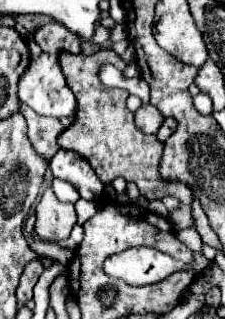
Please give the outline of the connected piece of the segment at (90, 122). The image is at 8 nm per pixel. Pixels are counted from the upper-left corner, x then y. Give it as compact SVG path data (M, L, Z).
M109 48L100 49L90 57L84 55L72 55L68 51L60 51L58 55L60 67L64 71L64 77L72 89L72 93L78 99L76 107L76 117L74 123L64 129L58 135L58 145L62 149L74 151L82 155L94 173L104 181L110 183L114 177L124 177L126 181L134 181L140 189L140 193L148 199L160 199L164 195L176 197L180 201L180 207L170 211L170 223L174 225L176 231L188 229L188 225L194 225L192 217L192 191L186 185L162 181L158 175L158 161L162 157L162 143L156 139L156 135L144 135L136 129L134 125L134 113L126 109L126 97L128 91L124 89L110 89L106 91L104 83L98 79L100 67L110 63L114 67L123 71L127 64L117 55L115 51Z

